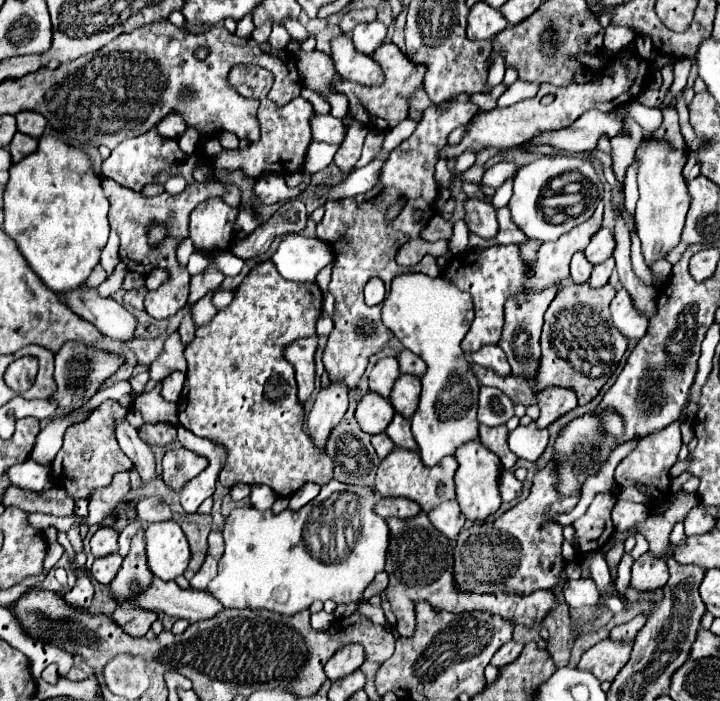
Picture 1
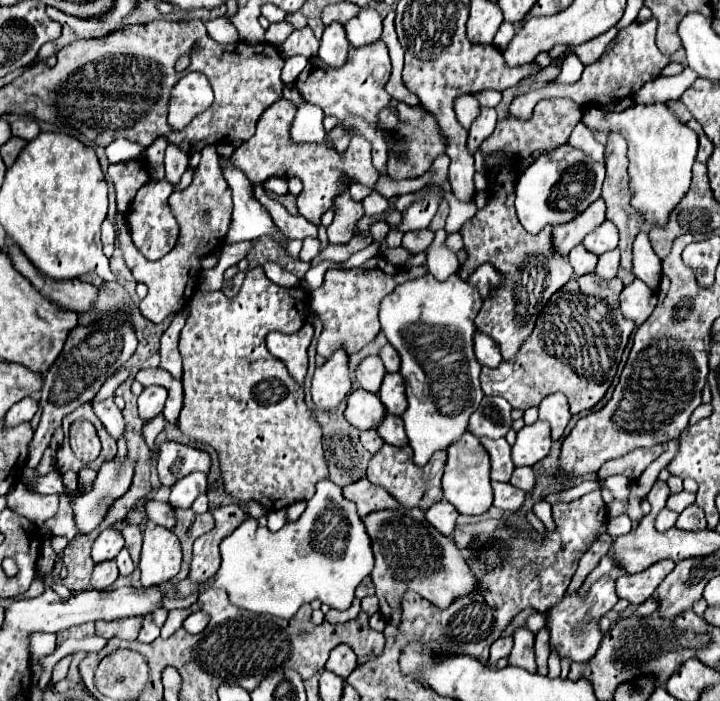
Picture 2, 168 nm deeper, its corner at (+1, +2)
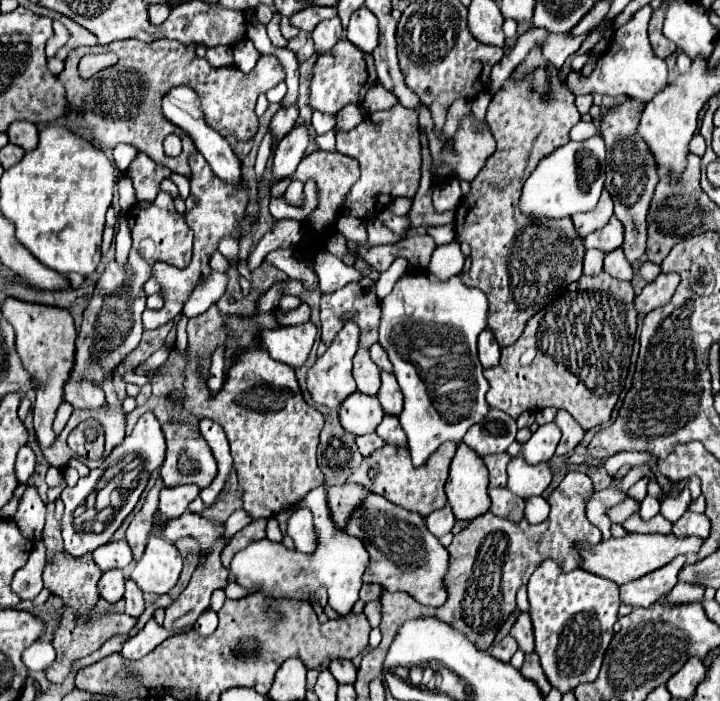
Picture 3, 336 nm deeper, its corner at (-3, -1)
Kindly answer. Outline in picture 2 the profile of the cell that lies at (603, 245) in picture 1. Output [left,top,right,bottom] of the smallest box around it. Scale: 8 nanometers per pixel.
[583,220,619,256]

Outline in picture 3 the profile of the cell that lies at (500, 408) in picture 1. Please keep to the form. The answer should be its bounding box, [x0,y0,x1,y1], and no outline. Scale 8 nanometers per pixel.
[463,409,517,455]

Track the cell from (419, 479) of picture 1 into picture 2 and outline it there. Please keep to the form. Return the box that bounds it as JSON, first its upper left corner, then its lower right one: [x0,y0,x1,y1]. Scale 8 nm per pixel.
[367,444,447,510]

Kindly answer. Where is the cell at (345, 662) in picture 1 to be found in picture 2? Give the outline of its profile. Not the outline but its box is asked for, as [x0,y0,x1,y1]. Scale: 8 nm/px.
[325,644,357,678]

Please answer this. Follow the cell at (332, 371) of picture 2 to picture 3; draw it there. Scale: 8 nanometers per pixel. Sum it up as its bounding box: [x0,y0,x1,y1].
[307,323,359,409]

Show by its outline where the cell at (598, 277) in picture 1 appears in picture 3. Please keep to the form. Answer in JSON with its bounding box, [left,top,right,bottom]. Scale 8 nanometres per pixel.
[603,249,633,281]

